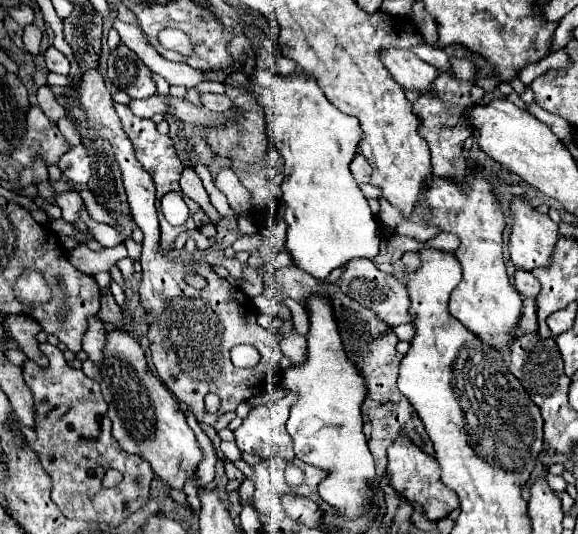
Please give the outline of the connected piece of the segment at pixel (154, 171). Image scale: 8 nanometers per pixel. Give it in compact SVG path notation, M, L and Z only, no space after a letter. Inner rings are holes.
M114 104L116 106L116 114L120 116L122 120L122 126L124 126L124 132L128 134L130 142L134 144L134 152L136 152L136 158L138 162L144 166L144 170L152 176L154 180L154 186L156 186L156 196L158 200L166 194L166 192L172 192L172 190L178 190L180 192L180 174L184 170L182 162L178 160L176 156L176 150L174 150L174 144L170 140L170 136L164 136L156 130L156 124L152 120L144 120L144 118L138 118L132 114L132 110L128 106L122 106L122 104Z

